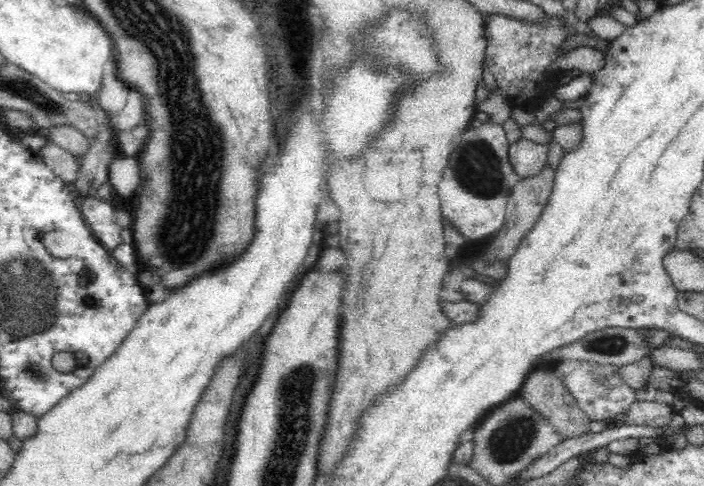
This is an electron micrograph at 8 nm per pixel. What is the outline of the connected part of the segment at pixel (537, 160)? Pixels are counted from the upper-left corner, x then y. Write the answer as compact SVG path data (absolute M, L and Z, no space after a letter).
M522 138L519 142L510 144L509 160L514 166L513 171L520 177L533 175L546 166L549 149L546 145L532 143Z

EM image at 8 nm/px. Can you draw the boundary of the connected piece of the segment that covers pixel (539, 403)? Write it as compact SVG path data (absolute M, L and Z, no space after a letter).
M545 367L535 369L529 374L525 383L521 386L518 396L532 407L532 410L538 412L544 419L548 419L554 426L555 434L560 437L569 439L582 436L590 431L591 420L575 403L570 394L563 390L562 383L558 382L558 378L554 377L553 373Z

